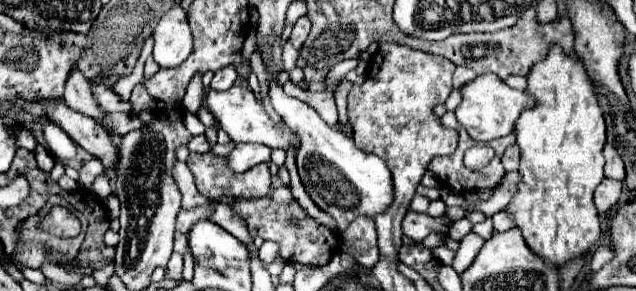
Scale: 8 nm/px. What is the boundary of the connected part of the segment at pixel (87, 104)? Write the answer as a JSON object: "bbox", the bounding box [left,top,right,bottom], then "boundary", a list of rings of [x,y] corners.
{"bbox":[62,68,104,122],"boundary":[[[78,68],[70,72],[70,78],[66,80],[66,88],[64,88],[62,98],[70,108],[74,108],[74,110],[78,110],[90,118],[96,118],[96,122],[102,122],[104,116],[100,114],[98,104],[92,98],[90,82],[84,78],[84,74]]]}

